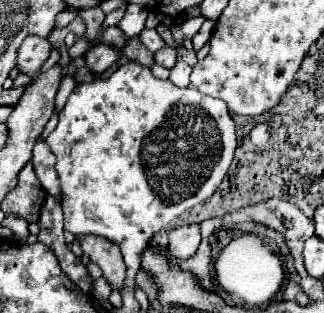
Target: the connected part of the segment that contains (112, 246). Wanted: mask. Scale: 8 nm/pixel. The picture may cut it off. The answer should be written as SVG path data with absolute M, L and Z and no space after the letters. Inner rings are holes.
M80 235L78 243L80 243L84 255L88 255L102 269L102 273L110 281L112 289L122 291L124 277L126 277L126 265L124 265L120 247L112 241L108 241L106 237L98 237L98 235Z

